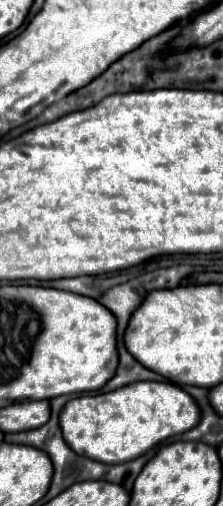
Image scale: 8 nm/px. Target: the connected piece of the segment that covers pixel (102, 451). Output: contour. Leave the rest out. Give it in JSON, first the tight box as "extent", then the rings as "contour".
{"extent":[61,381,201,465],"contour":[[[139,381],[109,393],[71,399],[63,409],[61,427],[63,435],[67,435],[67,443],[71,443],[79,455],[113,465],[141,457],[163,439],[197,427],[199,421],[201,409],[197,401],[179,385]]]}

